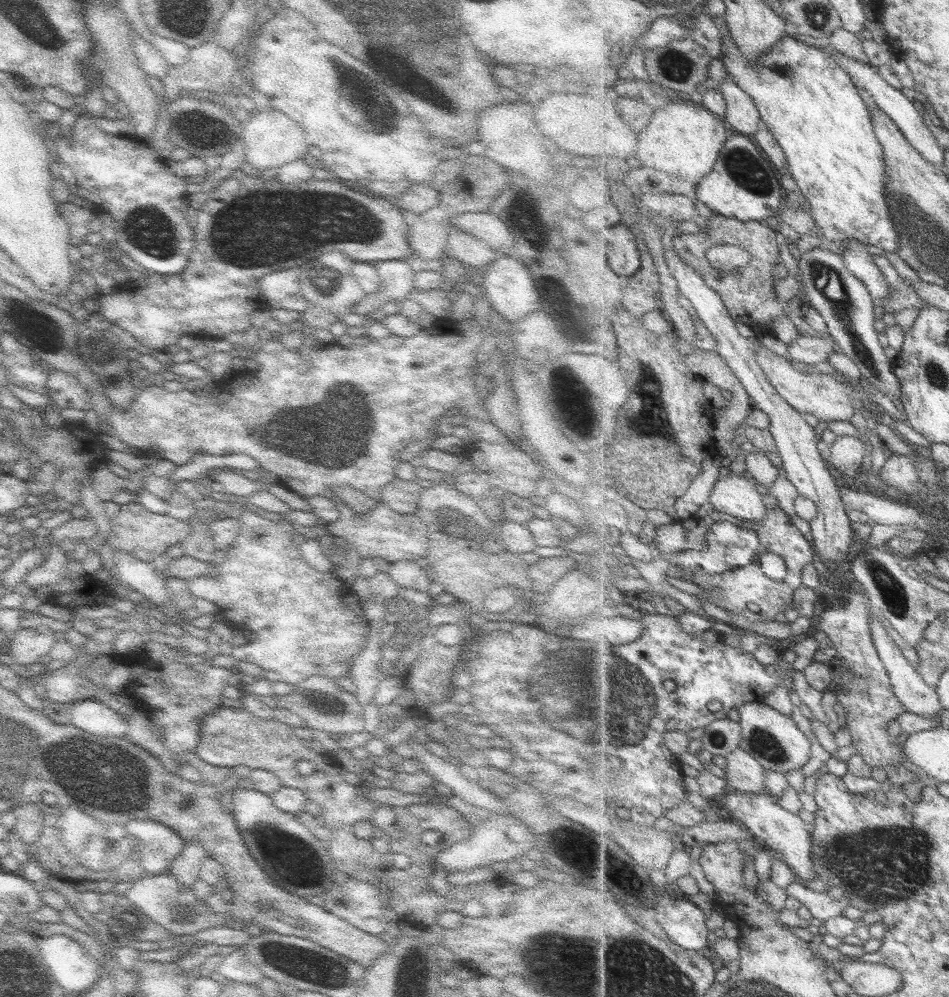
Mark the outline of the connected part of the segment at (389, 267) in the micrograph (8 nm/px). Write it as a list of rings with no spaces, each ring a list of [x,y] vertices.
[[[386,260],[376,263],[380,280],[380,289],[375,294],[366,295],[356,308],[354,314],[367,316],[392,300],[403,302],[414,289],[417,273],[406,260]]]

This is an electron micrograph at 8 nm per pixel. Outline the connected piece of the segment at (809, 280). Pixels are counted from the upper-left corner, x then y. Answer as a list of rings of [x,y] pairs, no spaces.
[[[820,247],[814,248],[814,250],[810,250],[810,252],[802,255],[799,264],[803,275],[803,282],[808,287],[808,299],[806,301],[826,320],[828,333],[836,338],[843,352],[848,354],[860,366],[863,378],[868,381],[873,390],[882,391],[893,402],[896,402],[898,397],[903,399],[903,383],[896,372],[896,360],[892,360],[887,355],[887,348],[884,348],[882,342],[880,342],[879,333],[876,331],[876,319],[878,318],[874,314],[876,312],[874,310],[874,304],[876,302],[874,302],[874,298],[868,291],[866,284],[847,270],[842,253],[836,253],[832,250],[826,250]]]

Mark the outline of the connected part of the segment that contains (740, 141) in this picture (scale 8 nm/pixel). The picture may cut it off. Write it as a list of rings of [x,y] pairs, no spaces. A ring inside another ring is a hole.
[[[734,134],[728,140],[719,164],[703,182],[700,182],[697,199],[727,218],[736,218],[743,222],[765,222],[776,212],[782,212],[782,184],[766,158],[765,152],[746,135]]]

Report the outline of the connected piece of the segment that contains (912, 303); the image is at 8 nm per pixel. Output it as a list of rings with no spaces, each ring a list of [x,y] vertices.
[[[882,254],[875,256],[879,268],[883,271],[888,283],[891,284],[891,296],[884,301],[884,308],[888,314],[898,314],[908,308],[920,308],[920,311],[926,309],[929,304],[922,299],[916,288],[913,288],[909,282],[900,276],[900,272],[892,265],[892,260]]]

